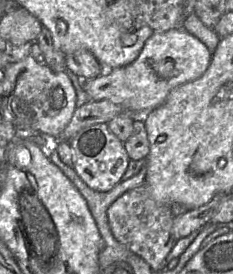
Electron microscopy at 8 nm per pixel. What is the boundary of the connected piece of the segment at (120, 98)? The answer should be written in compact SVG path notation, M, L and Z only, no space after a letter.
M170 29L154 32L132 63L95 79L79 79L91 101L110 100L127 111L154 110L174 88L200 78L210 61L211 54L202 41L185 29Z

